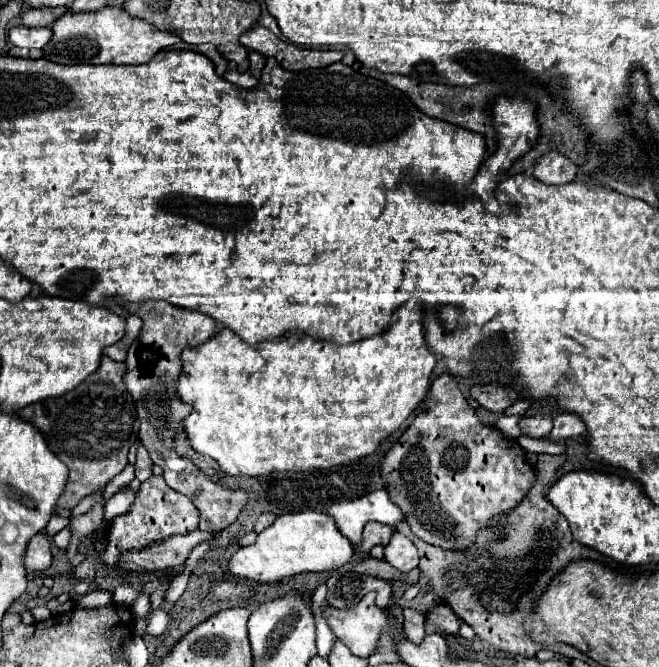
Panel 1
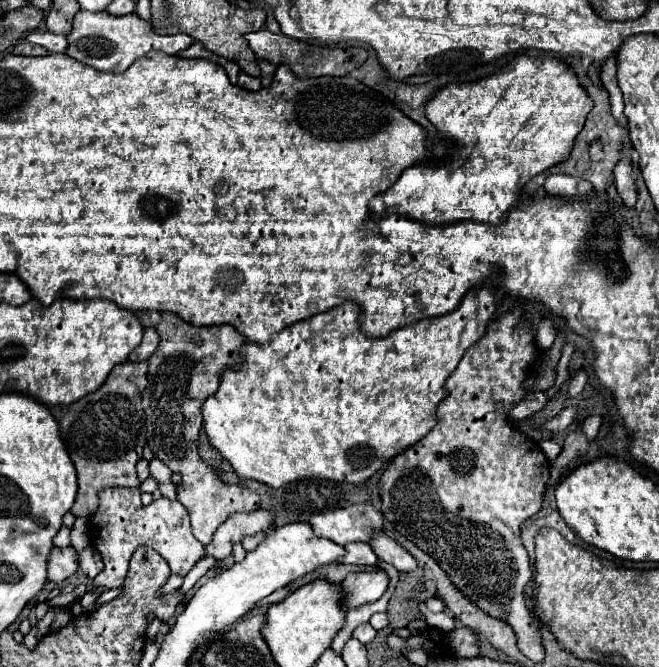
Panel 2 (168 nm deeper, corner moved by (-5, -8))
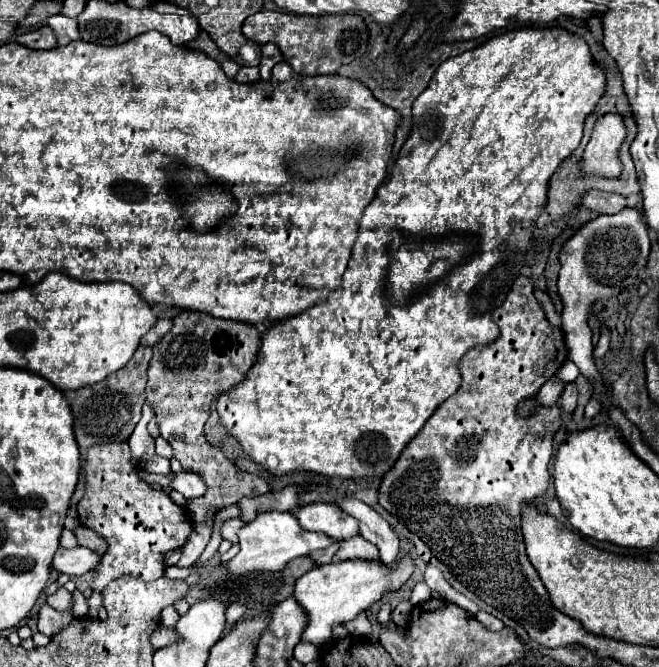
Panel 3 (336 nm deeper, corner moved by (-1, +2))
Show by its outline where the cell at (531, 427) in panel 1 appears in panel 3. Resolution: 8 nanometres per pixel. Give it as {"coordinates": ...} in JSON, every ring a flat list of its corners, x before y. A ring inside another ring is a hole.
{"coordinates":[[567,383,565,391,563,391,563,395,561,395,559,407,561,407,563,413,573,413,575,403,577,403,577,387,575,387,575,383]]}

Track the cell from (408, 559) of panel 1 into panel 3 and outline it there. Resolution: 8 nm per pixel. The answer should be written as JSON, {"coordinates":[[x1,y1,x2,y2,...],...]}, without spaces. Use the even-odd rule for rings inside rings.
{"coordinates":[[339,499,335,501,345,513,355,517,359,521,359,533,365,537,369,543,373,543,379,549,381,563,391,567,397,561,399,555,399,539,389,527,389,523,369,505,357,499]]}

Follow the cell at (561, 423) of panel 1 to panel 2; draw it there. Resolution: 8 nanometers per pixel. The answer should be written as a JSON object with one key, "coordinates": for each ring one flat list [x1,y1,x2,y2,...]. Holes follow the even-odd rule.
{"coordinates":[[589,415,589,417,585,419,585,423,583,423,583,431,585,431,587,439,593,439,593,437,597,435,597,431,599,431,601,423,603,423,601,415]]}

